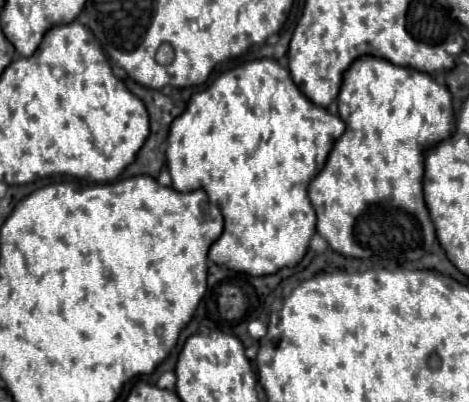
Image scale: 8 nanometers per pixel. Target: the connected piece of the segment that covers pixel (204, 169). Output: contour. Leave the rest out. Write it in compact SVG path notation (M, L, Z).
M255 59L255 61L247 61L237 65L231 71L221 73L205 91L199 91L191 97L191 101L187 103L187 109L183 115L179 115L169 129L169 139L167 139L167 167L173 179L173 187L175 191L195 191L195 189L203 189L211 203L215 203L225 219L225 231L223 235L211 245L209 251L209 261L215 265L225 265L227 269L233 269L237 273L247 273L253 277L263 277L263 275L275 275L279 269L283 267L295 267L301 263L301 259L305 257L307 249L309 249L309 241L315 235L315 209L311 207L311 199L307 199L307 187L311 183L311 179L315 179L315 175L323 169L323 163L327 163L327 151L331 151L331 139L337 139L339 135L343 135L343 121L329 113L327 109L311 103L293 83L291 73L287 69L283 69L275 59Z

